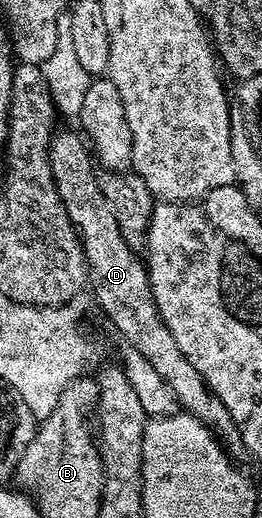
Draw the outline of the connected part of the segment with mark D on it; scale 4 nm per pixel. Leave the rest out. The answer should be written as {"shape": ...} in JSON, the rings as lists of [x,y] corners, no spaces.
{"shape":[[[59,128],[51,137],[50,166],[60,203],[82,238],[89,292],[94,292],[103,315],[114,324],[115,331],[126,340],[125,344],[140,351],[140,355],[144,355],[144,359],[156,367],[160,379],[172,387],[172,395],[176,395],[179,406],[207,425],[231,454],[241,454],[244,449],[242,436],[232,415],[228,415],[228,407],[220,403],[200,371],[196,371],[196,367],[184,359],[180,347],[176,347],[176,339],[172,339],[172,331],[168,331],[156,307],[143,258],[128,247],[128,243],[124,243],[124,235],[120,235],[120,226],[116,224],[116,215],[112,215],[112,207],[108,207],[108,199],[104,199],[104,191],[100,191],[91,150],[87,142],[75,133]]]}

